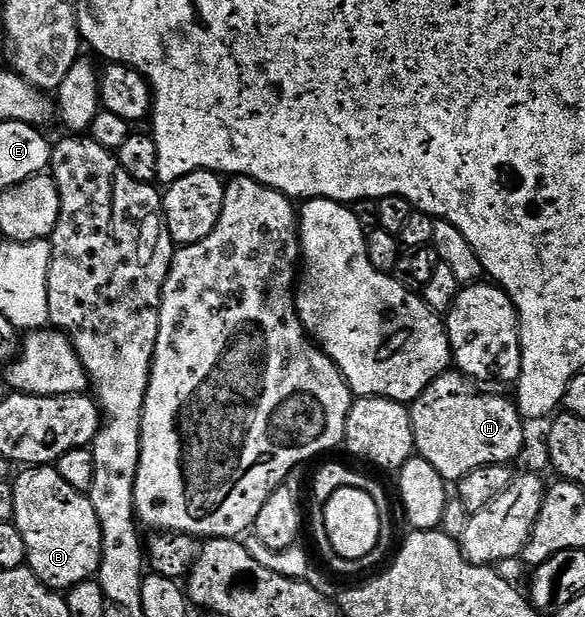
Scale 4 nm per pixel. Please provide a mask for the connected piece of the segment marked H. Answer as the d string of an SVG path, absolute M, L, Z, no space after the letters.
M446 372L436 375L409 406L416 453L427 460L427 464L431 464L431 468L435 468L435 472L439 472L439 476L443 476L449 484L460 482L463 476L467 476L467 472L480 466L516 463L516 458L525 446L526 423L518 403L516 406L511 399L504 398L501 394L480 394L476 389L480 390L464 374Z

